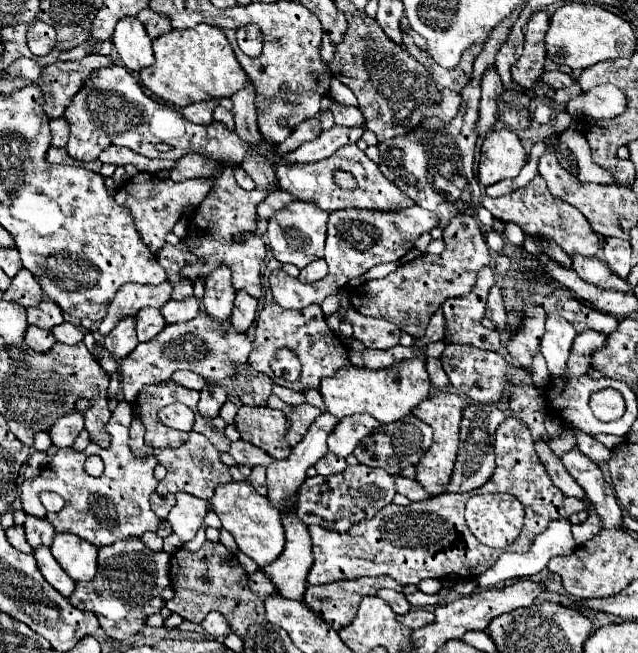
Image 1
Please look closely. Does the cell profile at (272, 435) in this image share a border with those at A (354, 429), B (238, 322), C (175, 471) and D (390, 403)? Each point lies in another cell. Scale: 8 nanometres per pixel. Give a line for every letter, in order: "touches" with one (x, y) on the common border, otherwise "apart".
A: apart
B: apart
C: apart
D: apart

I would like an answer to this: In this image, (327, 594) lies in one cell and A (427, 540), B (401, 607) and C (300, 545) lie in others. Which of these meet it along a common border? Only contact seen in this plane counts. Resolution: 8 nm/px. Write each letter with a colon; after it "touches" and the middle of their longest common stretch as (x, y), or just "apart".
A: touches (359, 577)
B: touches (388, 588)
C: touches (304, 592)

